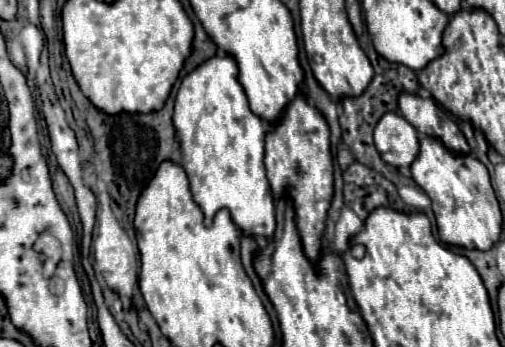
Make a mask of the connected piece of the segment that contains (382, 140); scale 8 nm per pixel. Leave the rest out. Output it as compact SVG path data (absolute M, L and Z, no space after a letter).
M386 112L374 128L374 144L380 158L396 168L410 166L418 156L418 132L400 114Z

